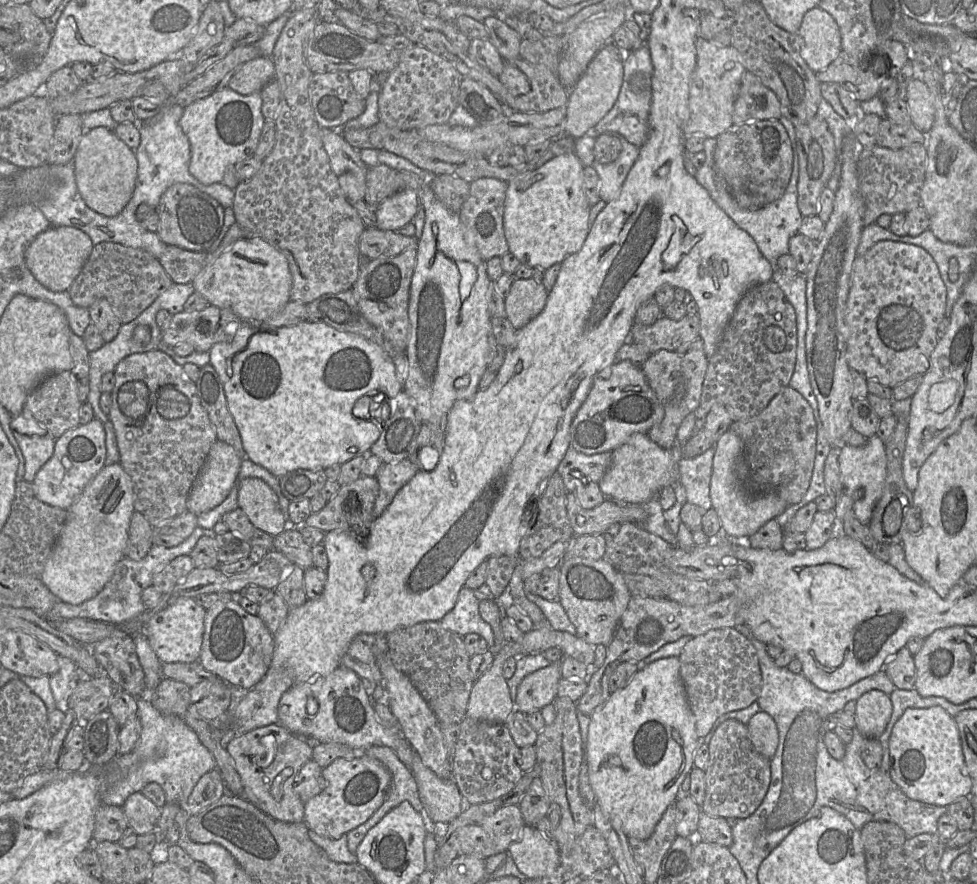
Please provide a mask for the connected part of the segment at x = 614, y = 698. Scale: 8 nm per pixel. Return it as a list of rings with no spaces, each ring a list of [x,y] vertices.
[[[678,657],[661,658],[644,667],[640,667],[626,687],[610,693],[608,699],[599,705],[590,715],[588,738],[584,754],[588,764],[589,782],[596,802],[602,809],[604,815],[611,820],[614,828],[621,828],[628,838],[633,837],[639,840],[648,839],[667,807],[675,802],[680,785],[694,767],[694,753],[701,743],[701,738],[699,738],[696,733],[695,718],[690,709],[684,683],[680,676],[680,660]]]

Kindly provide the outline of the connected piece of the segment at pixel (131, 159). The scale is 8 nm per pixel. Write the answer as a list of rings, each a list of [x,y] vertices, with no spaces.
[[[96,127],[82,135],[72,161],[77,188],[86,205],[103,216],[118,215],[135,189],[138,171],[135,152],[113,130]]]

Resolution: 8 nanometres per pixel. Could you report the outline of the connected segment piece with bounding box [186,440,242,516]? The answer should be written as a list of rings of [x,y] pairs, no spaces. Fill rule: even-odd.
[[[216,440],[191,487],[187,511],[198,516],[220,505],[237,482],[241,463],[232,446]]]

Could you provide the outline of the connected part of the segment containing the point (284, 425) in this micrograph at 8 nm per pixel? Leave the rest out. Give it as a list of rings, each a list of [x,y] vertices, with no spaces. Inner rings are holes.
[[[303,321],[294,326],[269,329],[242,322],[231,342],[214,344],[209,353],[209,363],[223,384],[228,409],[238,428],[246,458],[277,478],[298,469],[325,470],[333,464],[342,465],[369,454],[380,436],[382,421],[394,414],[396,397],[403,389],[396,377],[393,360],[380,346],[324,323]],[[229,359],[233,371],[230,377],[226,374]],[[378,392],[383,393],[385,399],[376,395],[373,399],[377,400],[372,402],[369,396]]]

